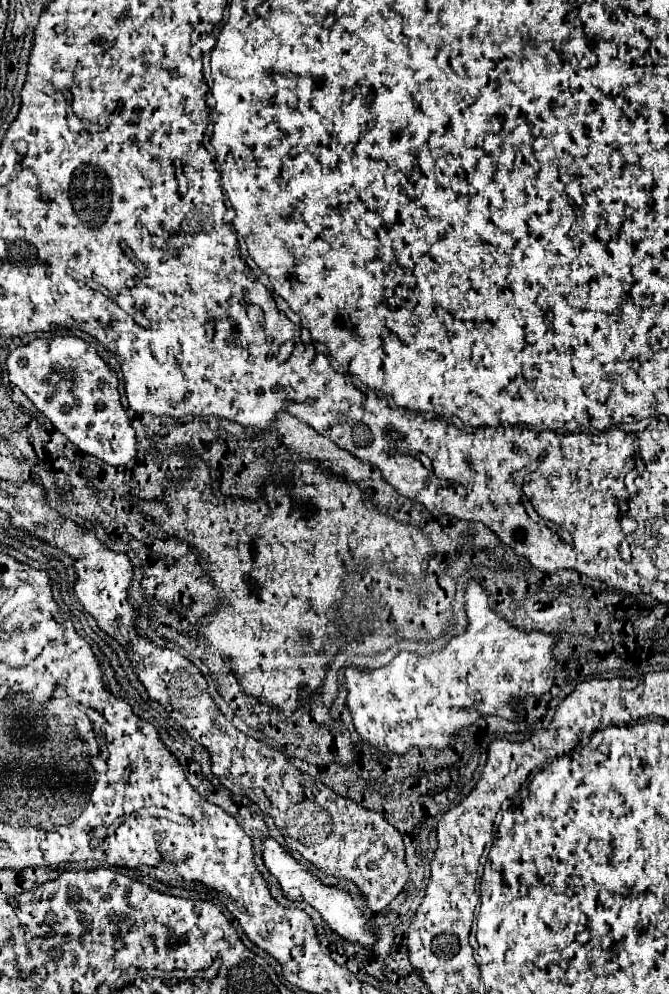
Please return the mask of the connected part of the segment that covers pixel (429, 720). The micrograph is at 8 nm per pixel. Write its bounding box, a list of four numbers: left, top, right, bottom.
[346,578,560,756]

